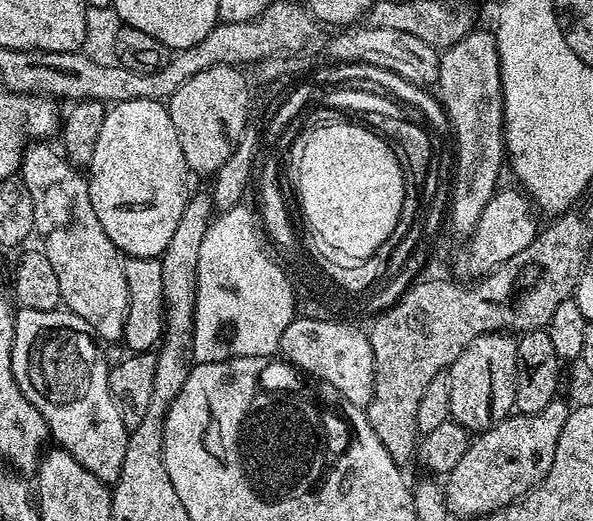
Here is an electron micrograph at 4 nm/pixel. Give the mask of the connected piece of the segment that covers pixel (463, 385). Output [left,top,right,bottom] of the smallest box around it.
[447,331,517,433]

